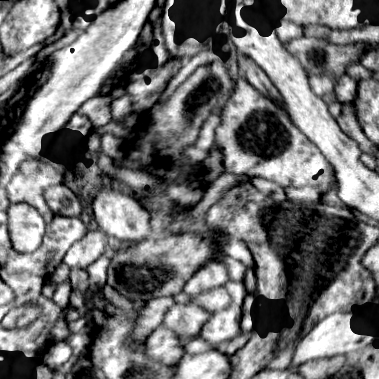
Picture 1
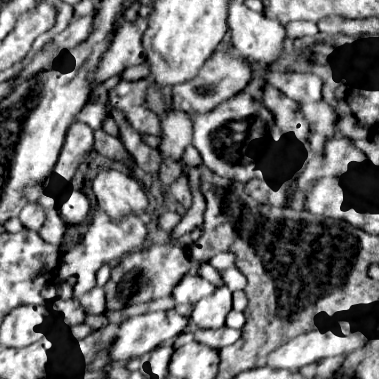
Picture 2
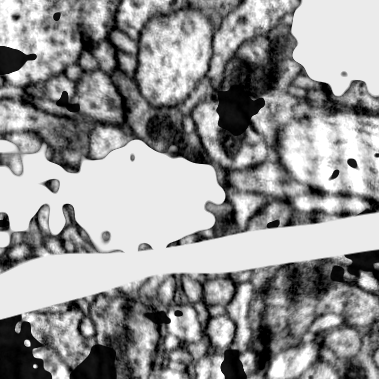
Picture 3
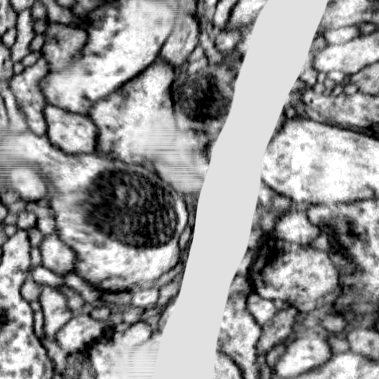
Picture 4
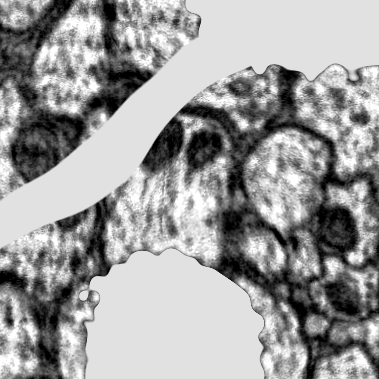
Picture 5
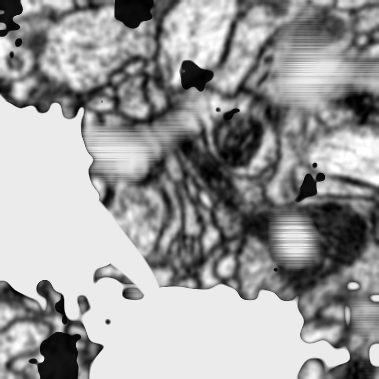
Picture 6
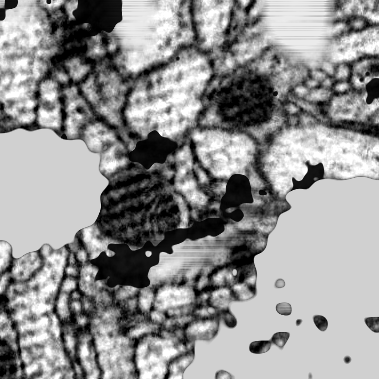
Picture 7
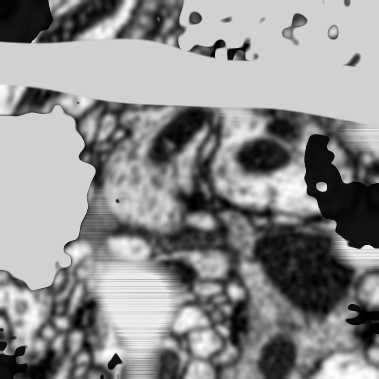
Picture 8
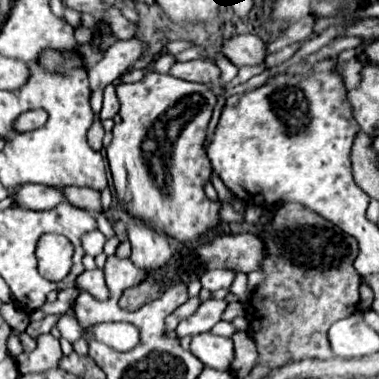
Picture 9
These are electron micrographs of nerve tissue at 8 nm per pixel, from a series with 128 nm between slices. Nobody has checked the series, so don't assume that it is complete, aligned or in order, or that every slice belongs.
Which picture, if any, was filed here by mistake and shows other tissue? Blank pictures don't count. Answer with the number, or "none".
5

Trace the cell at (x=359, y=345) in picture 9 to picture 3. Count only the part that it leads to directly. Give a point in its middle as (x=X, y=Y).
(x=291, y=364)

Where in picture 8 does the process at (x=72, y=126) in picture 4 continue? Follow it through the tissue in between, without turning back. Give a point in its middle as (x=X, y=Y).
(x=128, y=247)

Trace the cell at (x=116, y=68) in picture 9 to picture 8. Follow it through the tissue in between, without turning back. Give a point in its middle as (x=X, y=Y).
(x=87, y=126)

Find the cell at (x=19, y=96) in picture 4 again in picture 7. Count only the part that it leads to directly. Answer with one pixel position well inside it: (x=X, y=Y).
(x=77, y=112)

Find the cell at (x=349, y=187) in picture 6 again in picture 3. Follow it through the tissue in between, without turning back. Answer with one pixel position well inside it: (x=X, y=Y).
(x=270, y=178)

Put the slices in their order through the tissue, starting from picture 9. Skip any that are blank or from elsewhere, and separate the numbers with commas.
9, 8, 1, 2, 6, 3, 7, 4

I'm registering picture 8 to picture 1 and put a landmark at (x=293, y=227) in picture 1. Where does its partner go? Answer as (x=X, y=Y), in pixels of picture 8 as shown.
(x=284, y=254)

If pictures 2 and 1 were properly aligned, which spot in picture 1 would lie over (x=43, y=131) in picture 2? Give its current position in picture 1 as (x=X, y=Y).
(x=31, y=133)

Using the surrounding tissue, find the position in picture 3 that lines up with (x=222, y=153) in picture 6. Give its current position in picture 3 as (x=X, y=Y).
(x=214, y=142)

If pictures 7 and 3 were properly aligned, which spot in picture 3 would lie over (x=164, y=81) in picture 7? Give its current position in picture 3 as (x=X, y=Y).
(x=164, y=64)

